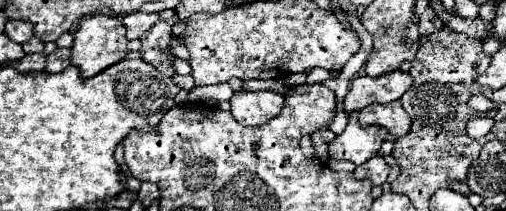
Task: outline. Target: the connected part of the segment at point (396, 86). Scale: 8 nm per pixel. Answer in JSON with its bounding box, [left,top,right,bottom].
[342,70,412,112]

